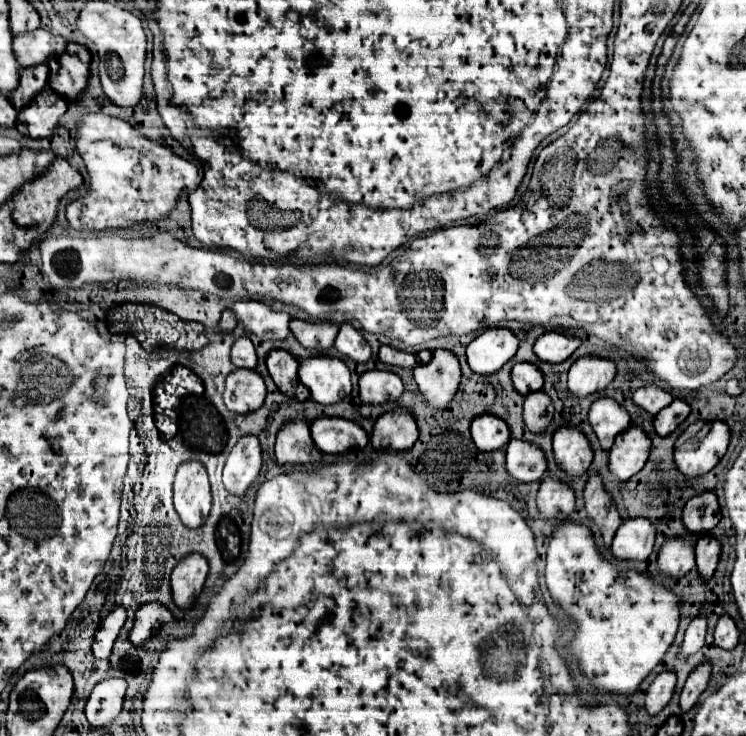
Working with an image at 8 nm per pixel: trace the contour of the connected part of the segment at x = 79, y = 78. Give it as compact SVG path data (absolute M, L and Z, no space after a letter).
M70 43L68 53L48 67L48 85L54 93L62 95L66 101L76 101L84 93L90 79L90 53L86 47Z

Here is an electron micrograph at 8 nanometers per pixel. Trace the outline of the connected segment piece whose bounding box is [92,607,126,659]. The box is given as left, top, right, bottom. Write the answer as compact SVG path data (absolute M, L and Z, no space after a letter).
M116 607L108 617L102 619L102 623L94 635L94 645L92 645L96 659L108 659L110 657L114 641L116 641L120 629L124 627L124 623L126 623L124 607Z

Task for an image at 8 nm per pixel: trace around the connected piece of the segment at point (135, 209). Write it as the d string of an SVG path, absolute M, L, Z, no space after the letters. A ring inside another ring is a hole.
M100 113L84 115L78 121L76 147L90 175L90 191L66 207L66 217L70 227L80 233L128 229L144 221L156 223L176 209L184 189L198 187L202 181L196 165L148 141L130 123Z

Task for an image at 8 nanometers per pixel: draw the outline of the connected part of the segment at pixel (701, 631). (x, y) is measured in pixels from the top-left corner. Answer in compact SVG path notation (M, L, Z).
M700 615L700 617L692 619L692 623L688 625L688 629L684 633L684 641L680 645L680 653L684 657L698 653L704 645L704 637L706 637L706 617Z

